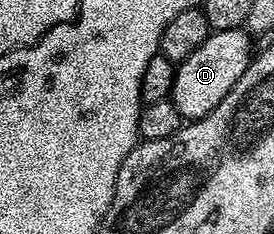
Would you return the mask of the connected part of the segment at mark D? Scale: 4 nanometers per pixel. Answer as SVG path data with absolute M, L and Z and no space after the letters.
M225 29L224 31L211 31L206 41L185 61L178 63L175 69L173 89L169 96L169 102L179 110L184 120L194 121L203 119L241 81L245 69L250 65L253 58L253 39L246 30Z

